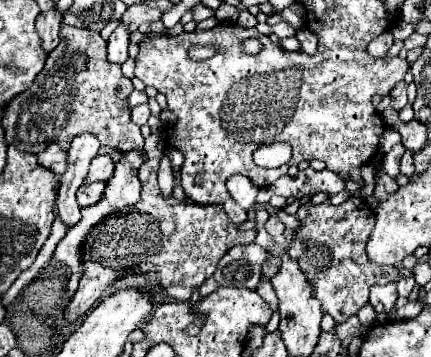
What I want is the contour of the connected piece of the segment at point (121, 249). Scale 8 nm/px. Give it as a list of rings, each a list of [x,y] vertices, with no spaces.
[[[152,132],[144,140],[144,150],[148,154],[148,162],[140,166],[140,182],[142,182],[142,198],[138,204],[132,208],[126,208],[122,212],[116,212],[108,216],[100,226],[92,230],[92,234],[86,238],[84,244],[84,274],[80,278],[80,286],[70,300],[66,308],[66,320],[74,322],[82,314],[86,314],[106,292],[106,286],[112,284],[114,278],[126,274],[128,270],[132,272],[156,272],[158,274],[158,284],[176,300],[188,300],[194,288],[200,288],[200,284],[210,278],[216,270],[216,264],[220,261],[227,250],[234,246],[234,224],[226,216],[220,206],[200,206],[194,202],[176,202],[174,198],[162,198],[156,182],[156,172],[158,172],[158,160],[164,156],[164,140],[160,132]]]

